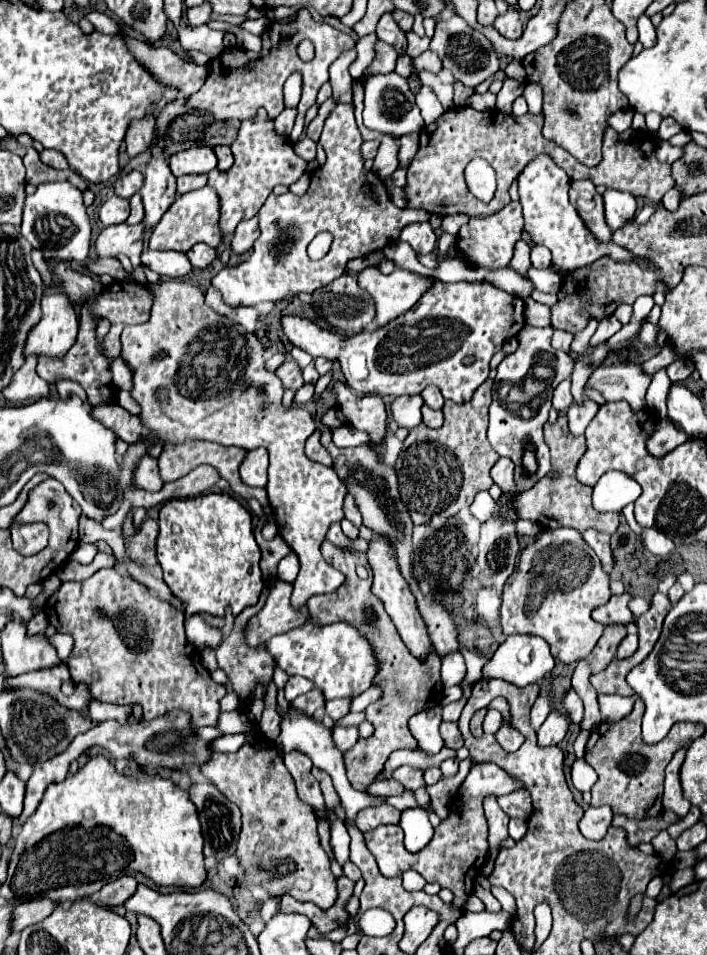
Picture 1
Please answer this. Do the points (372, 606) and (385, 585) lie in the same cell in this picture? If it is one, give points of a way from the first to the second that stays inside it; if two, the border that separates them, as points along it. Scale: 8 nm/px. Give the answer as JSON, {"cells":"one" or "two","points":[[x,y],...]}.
{"cells":"two","points":[[371,574],[373,576],[371,582],[372,593],[382,600],[387,614],[392,618],[402,641],[406,643],[408,648]]}

